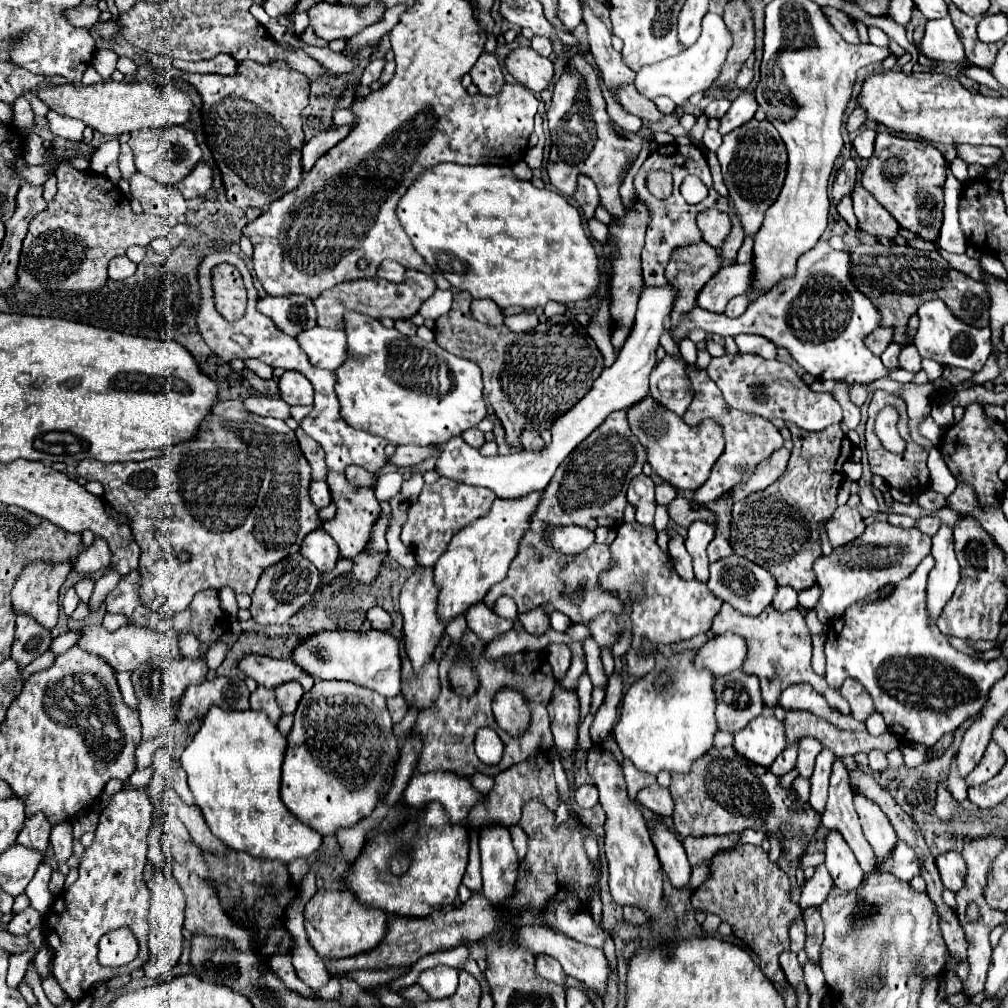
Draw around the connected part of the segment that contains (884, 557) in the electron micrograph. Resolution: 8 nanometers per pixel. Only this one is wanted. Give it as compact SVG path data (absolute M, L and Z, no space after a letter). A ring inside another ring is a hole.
M873 522L863 536L833 550L831 556L821 556L815 566L817 584L821 586L821 600L815 608L821 624L831 624L857 600L875 594L883 586L897 586L903 578L911 576L919 562L931 552L931 538L917 528L893 526L889 522Z

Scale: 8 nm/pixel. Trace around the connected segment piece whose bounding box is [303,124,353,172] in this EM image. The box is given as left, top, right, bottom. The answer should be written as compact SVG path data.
M351 124L345 126L331 126L327 130L317 132L309 142L305 142L303 146L303 172L309 172L313 168L313 164L327 152L331 150L335 144L339 144L349 132L351 132Z

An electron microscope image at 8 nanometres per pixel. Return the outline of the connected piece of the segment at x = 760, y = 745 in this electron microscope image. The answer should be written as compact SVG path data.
M759 716L751 720L747 728L735 734L733 748L761 766L771 766L775 758L785 750L785 728L775 716Z

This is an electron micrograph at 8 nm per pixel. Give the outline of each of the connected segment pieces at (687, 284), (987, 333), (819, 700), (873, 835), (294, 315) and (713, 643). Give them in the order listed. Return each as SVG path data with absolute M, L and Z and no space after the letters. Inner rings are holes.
M699 242L699 244L687 244L687 246L679 246L673 250L671 254L671 260L667 262L665 266L665 278L667 278L667 284L671 288L677 290L677 298L673 302L673 308L671 308L671 328L677 330L681 326L681 320L685 318L685 314L691 310L691 306L695 306L697 302L697 294L701 292L701 288L705 286L707 280L711 280L711 276L721 268L721 256L719 256L719 250L715 250L713 246L705 244L705 242Z
M931 300L921 304L919 308L919 328L915 334L913 344L917 346L919 354L923 358L935 360L941 366L951 366L951 368L965 368L969 372L979 372L989 354L991 354L991 329L990 328L973 328L961 320L957 320L941 300Z
M795 684L795 686L785 688L781 692L779 702L785 710L813 712L813 714L829 720L833 726L837 726L841 730L863 731L866 729L864 722L857 722L851 716L843 716L841 712L837 712L837 708L831 708L817 690L809 688L809 684Z
M855 798L855 810L859 814L863 834L865 834L867 842L871 844L877 860L885 862L899 842L895 828L887 820L887 816L881 812L881 808L877 808L877 804L873 804L865 798Z
M265 296L259 298L257 310L271 318L275 326L287 336L297 336L303 330L317 326L317 312L309 298L305 296Z
M723 634L709 640L697 654L695 664L699 668L709 668L715 676L725 676L739 670L747 658L747 644L737 634Z

